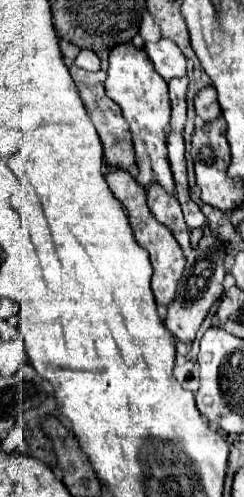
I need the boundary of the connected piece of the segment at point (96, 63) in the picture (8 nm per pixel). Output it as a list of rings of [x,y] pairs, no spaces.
[[[80,48],[80,52],[75,59],[74,64],[78,66],[78,68],[84,68],[84,70],[92,70],[92,72],[96,72],[96,70],[100,70],[100,60],[92,50],[88,50],[88,48]]]

